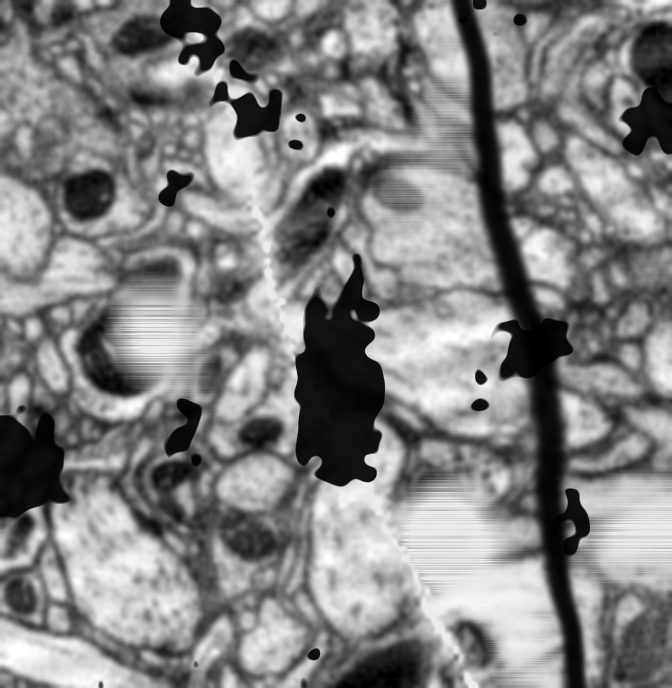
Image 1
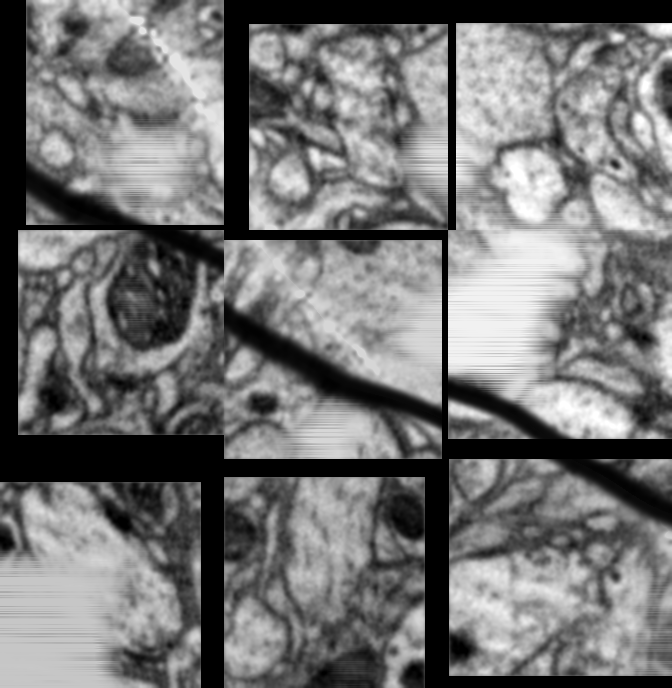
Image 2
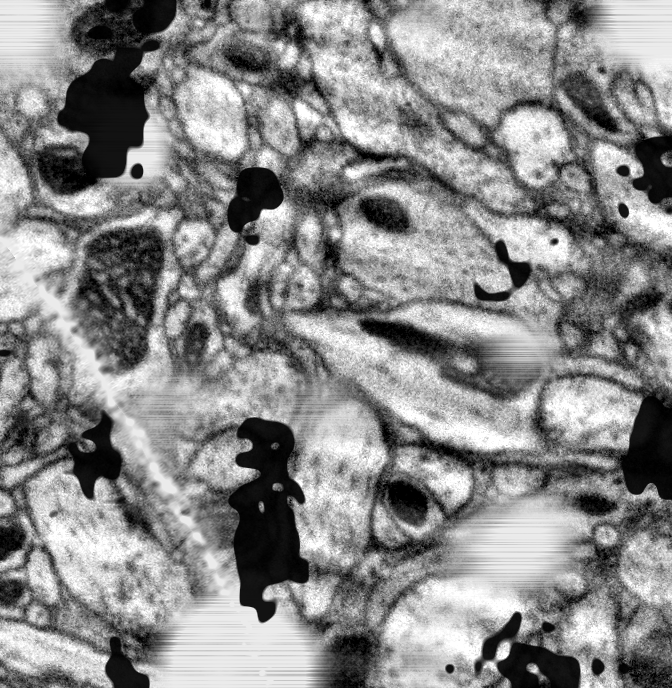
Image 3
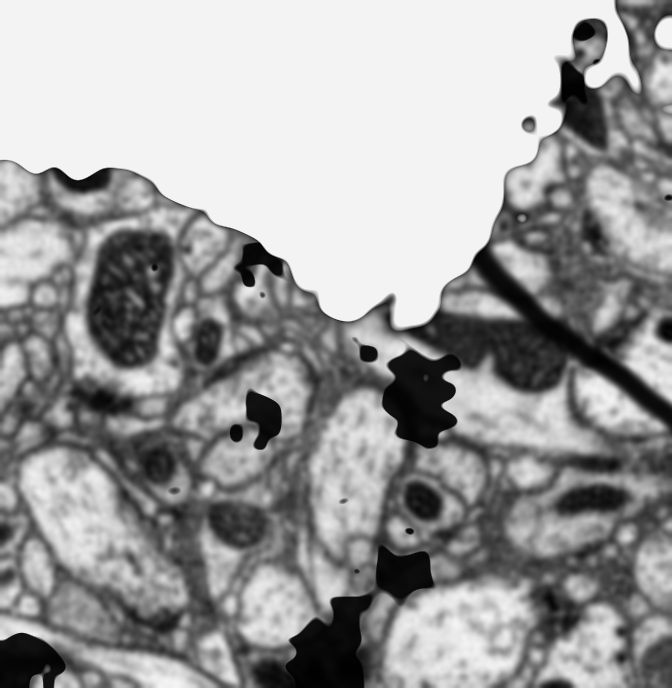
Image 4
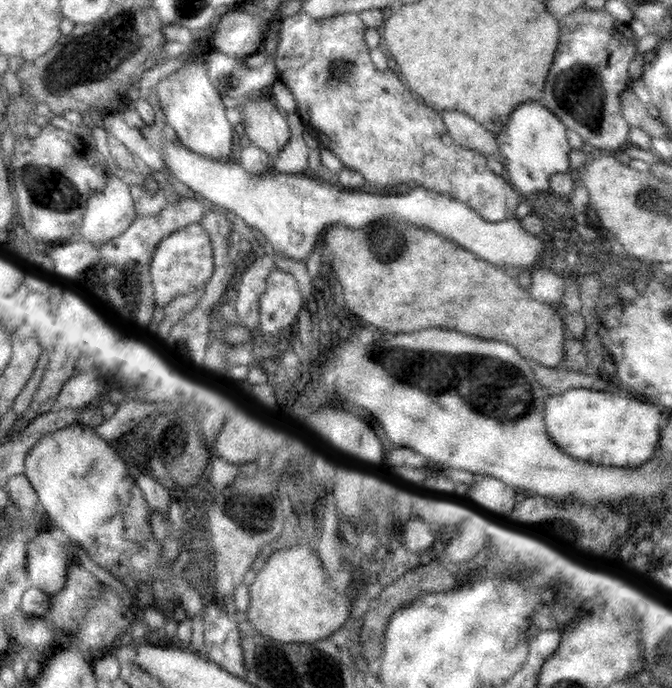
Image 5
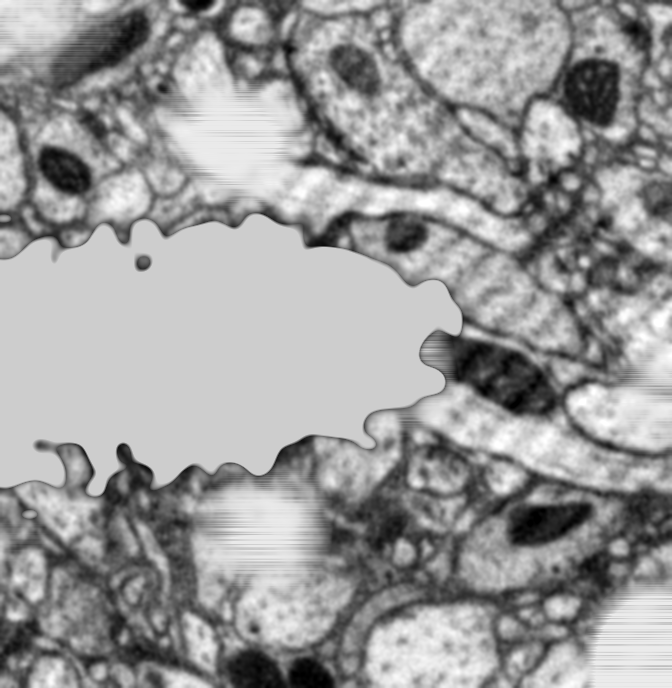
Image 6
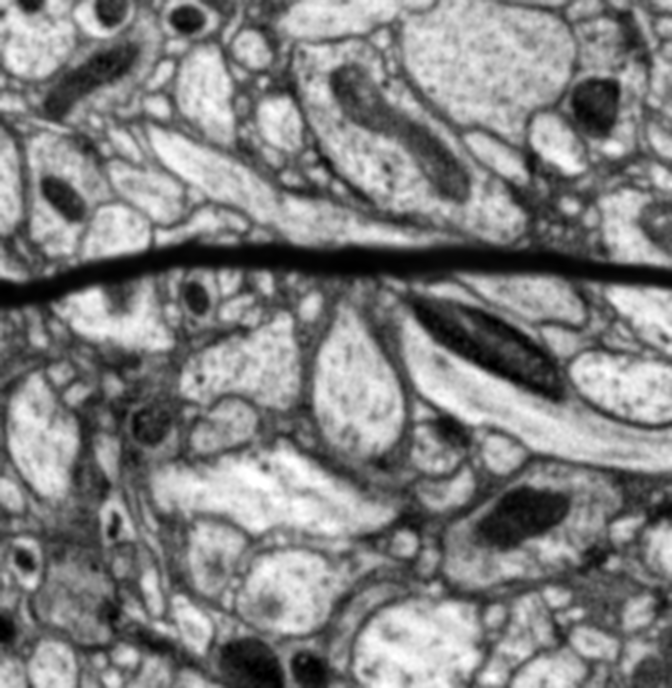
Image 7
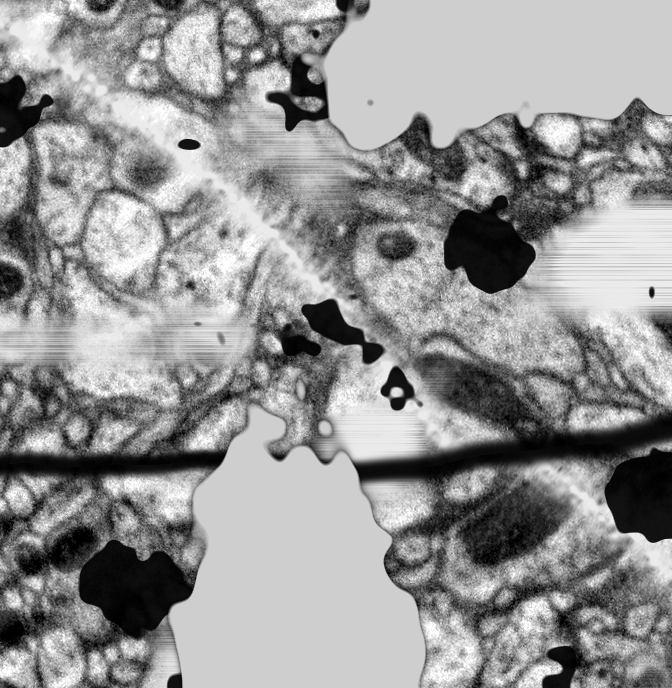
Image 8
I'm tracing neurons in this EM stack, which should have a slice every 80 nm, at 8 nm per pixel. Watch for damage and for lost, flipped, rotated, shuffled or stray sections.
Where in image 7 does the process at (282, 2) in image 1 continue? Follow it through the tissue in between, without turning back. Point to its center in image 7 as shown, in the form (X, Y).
(251, 49)

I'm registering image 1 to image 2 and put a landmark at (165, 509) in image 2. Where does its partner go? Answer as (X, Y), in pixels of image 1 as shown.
(184, 508)

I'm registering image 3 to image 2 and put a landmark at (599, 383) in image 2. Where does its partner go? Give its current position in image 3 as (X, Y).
(614, 382)

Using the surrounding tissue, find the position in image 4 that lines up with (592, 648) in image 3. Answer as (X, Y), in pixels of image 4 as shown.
(605, 647)

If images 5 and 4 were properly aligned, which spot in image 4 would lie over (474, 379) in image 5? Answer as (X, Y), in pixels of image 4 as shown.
(509, 347)

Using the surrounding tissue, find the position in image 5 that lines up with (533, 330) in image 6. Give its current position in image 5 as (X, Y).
(519, 338)

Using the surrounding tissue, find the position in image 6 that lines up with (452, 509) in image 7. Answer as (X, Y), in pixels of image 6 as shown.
(453, 524)

